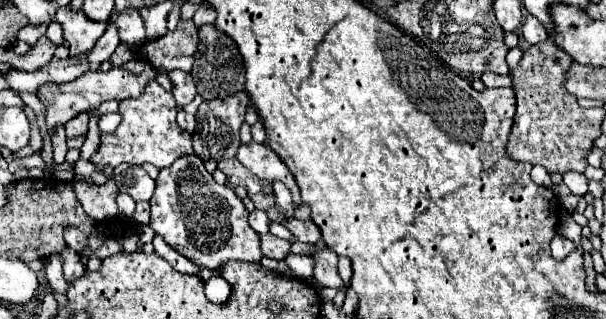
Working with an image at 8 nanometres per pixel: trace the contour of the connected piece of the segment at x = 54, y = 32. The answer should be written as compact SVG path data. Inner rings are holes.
M52 22L52 24L48 26L48 30L46 30L46 38L48 38L50 42L54 42L56 46L62 46L62 42L64 42L64 36L62 36L62 26Z

